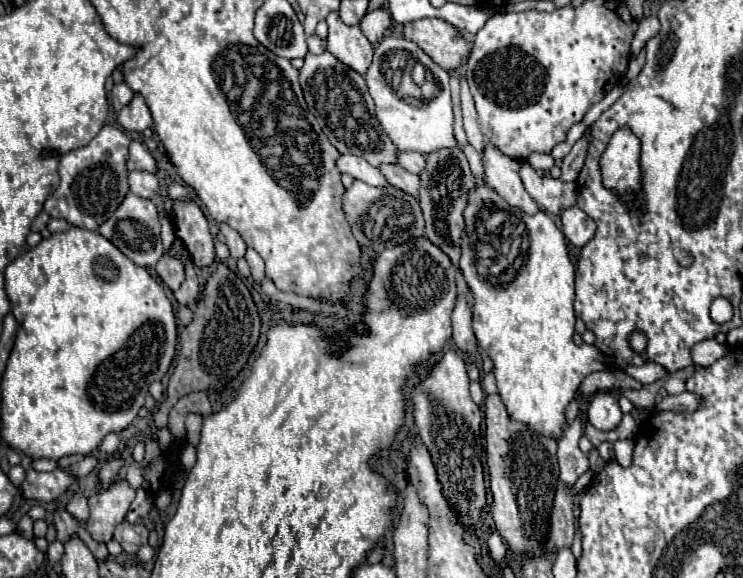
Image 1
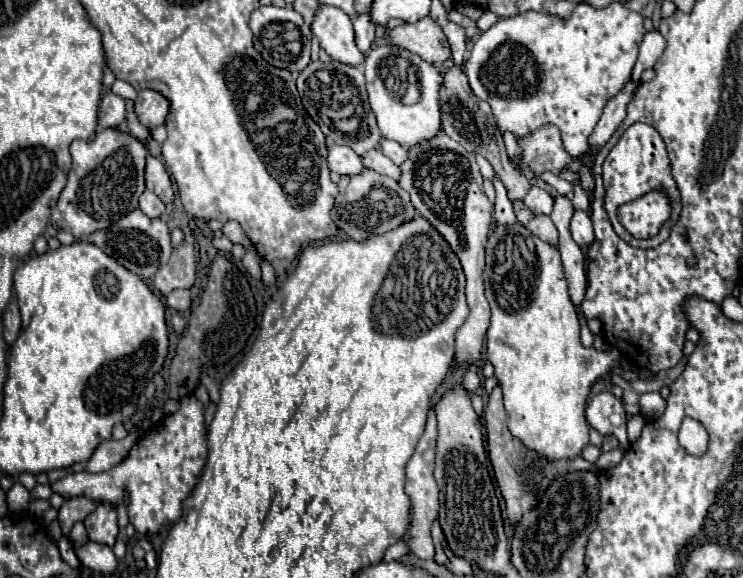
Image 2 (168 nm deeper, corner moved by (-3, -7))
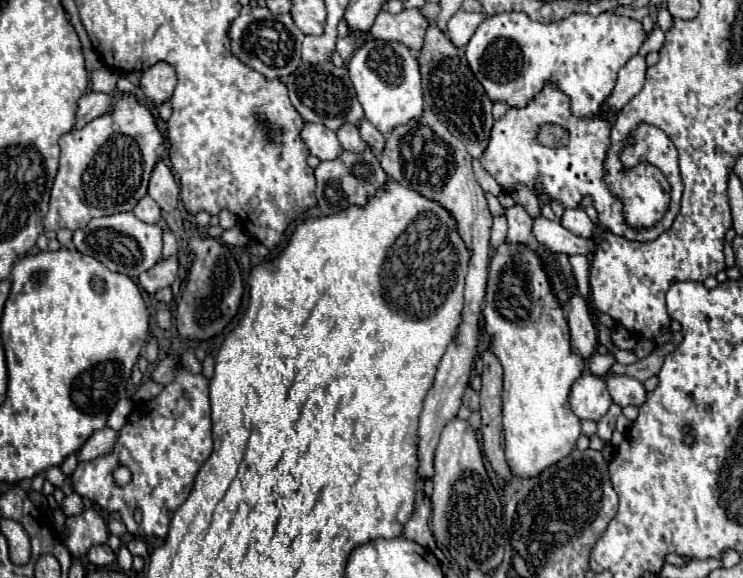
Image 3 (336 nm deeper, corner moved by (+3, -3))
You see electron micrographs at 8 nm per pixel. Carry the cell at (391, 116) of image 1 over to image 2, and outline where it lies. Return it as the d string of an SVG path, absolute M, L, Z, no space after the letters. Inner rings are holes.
M379 46L375 50L371 50L365 58L365 78L367 78L367 92L369 92L369 104L371 104L371 110L377 118L377 124L381 128L381 134L389 140L395 140L399 142L401 146L405 148L411 148L423 140L431 140L435 138L443 126L441 126L441 104L439 104L439 90L443 86L443 76L439 72L439 68L435 68L433 64L421 60L417 54L411 54L407 50L401 50L397 46ZM389 54L395 54L395 56L401 56L405 60L409 60L413 66L417 66L417 72L419 72L419 78L421 78L421 84L423 84L423 96L417 104L411 104L411 106L405 106L401 104L401 100L397 100L387 88L385 88L385 82L379 74L379 64L383 60L387 60Z

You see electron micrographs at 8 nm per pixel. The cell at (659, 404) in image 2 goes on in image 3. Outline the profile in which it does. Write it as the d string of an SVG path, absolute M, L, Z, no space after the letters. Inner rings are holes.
M611 372L611 376L607 376L605 384L607 384L611 398L637 398L637 406L641 406L645 402L647 392L645 392L643 384L631 376Z

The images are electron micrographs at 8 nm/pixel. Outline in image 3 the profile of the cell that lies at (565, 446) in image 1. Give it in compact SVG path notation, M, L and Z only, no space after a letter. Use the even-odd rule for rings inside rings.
M607 352L607 354L595 354L591 360L589 360L589 370L597 376L605 376L605 370L609 370L611 366L615 364L615 356L613 352Z

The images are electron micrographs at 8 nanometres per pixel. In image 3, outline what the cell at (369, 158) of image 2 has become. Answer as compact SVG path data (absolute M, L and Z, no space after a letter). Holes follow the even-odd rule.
M343 124L339 130L337 130L337 138L339 138L339 144L349 150L349 152L363 152L365 148L369 148L359 132L357 132L357 126L355 124Z

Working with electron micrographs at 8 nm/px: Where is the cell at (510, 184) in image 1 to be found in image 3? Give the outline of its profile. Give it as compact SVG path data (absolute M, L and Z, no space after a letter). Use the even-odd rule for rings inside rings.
M539 218L537 224L533 226L533 234L535 238L547 246L551 252L563 252L563 254L593 254L595 252L595 240L593 238L581 238L571 234L567 228L563 228L559 224L559 220L547 220L547 218Z

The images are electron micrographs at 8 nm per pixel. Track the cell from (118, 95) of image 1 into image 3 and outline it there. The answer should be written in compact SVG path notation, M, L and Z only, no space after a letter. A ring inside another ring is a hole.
M87 92L79 98L77 102L77 120L75 120L75 128L83 128L87 122L91 122L93 118L105 114L111 110L111 96L109 94L101 94L101 92Z

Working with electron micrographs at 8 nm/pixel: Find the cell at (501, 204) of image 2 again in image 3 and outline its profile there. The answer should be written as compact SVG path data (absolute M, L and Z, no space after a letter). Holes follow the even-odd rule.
M495 216L493 228L491 228L491 248L493 250L497 250L501 246L501 242L505 240L505 234L507 234L507 218Z

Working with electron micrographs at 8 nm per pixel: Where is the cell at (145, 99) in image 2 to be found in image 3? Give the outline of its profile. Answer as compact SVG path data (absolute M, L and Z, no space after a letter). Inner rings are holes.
M153 64L151 68L147 68L141 76L141 90L145 94L147 100L163 104L165 100L171 98L173 90L177 84L177 76L175 76L175 68L171 64Z

